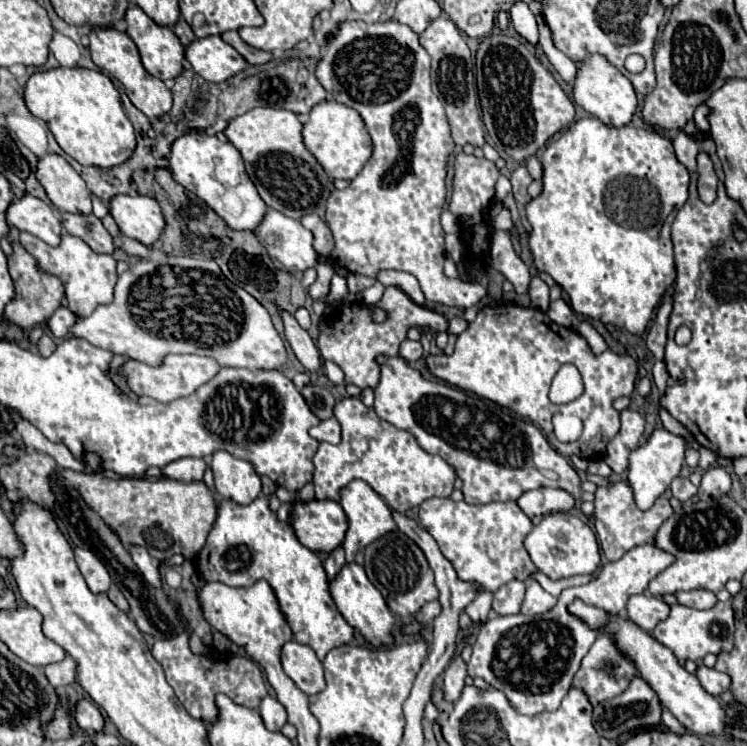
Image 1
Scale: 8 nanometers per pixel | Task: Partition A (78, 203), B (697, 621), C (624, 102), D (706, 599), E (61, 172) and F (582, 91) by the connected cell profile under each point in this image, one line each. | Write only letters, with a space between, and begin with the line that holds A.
A E
B
C F
D

